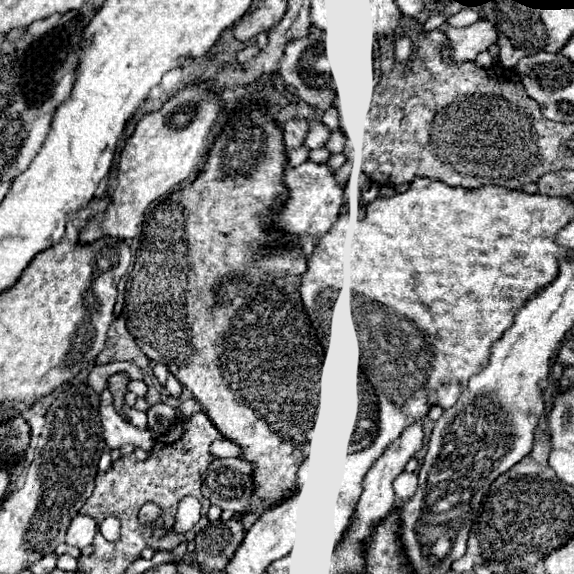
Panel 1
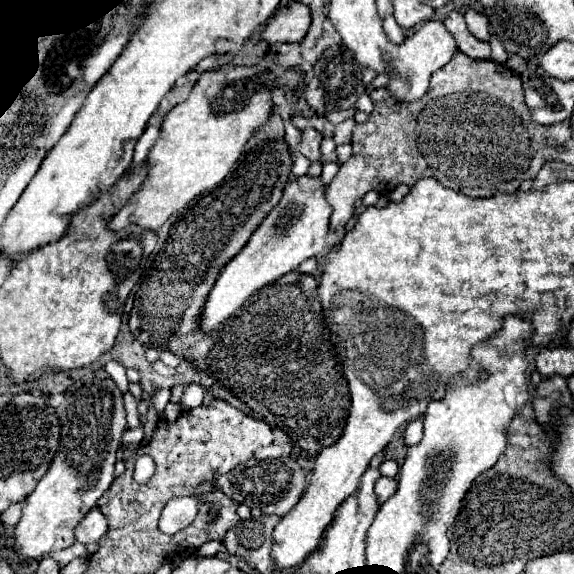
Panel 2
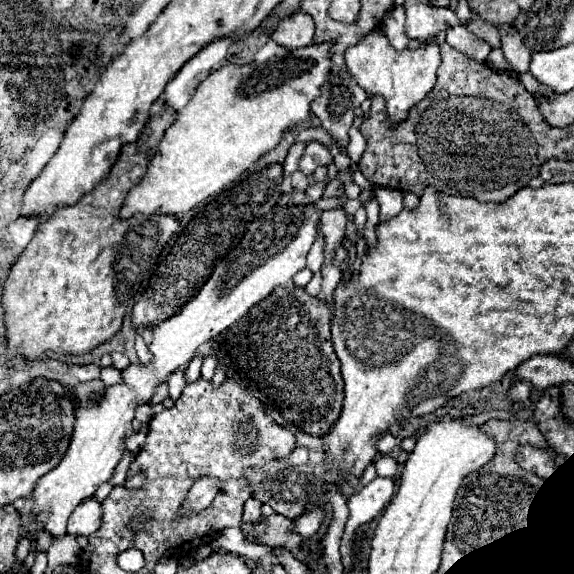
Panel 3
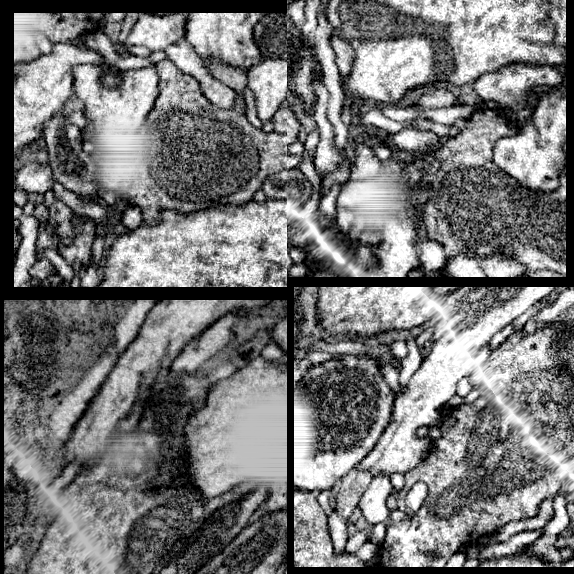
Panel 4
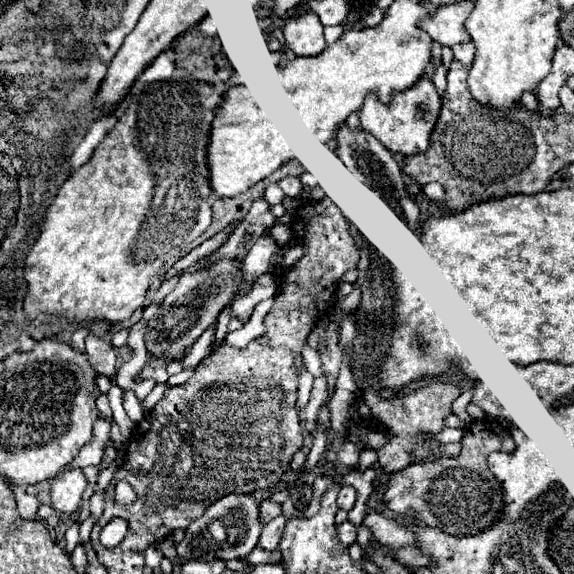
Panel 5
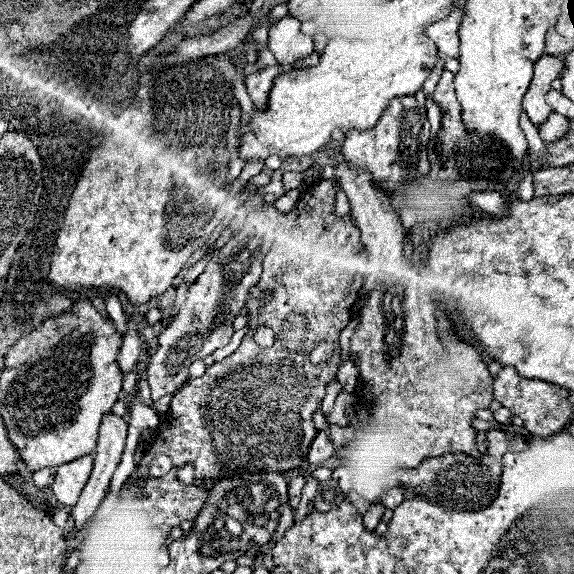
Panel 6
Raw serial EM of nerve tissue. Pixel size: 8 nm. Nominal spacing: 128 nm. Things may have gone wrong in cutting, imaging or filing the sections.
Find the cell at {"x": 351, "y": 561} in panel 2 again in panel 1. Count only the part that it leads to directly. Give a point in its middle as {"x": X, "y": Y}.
{"x": 348, "y": 560}

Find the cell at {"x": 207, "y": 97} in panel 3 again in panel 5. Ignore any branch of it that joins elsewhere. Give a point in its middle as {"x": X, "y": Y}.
{"x": 262, "y": 124}

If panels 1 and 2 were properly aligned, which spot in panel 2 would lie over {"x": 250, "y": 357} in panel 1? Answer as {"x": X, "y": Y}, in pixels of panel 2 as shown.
{"x": 260, "y": 358}

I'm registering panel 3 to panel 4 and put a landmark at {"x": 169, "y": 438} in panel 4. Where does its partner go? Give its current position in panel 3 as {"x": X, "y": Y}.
{"x": 169, "y": 142}

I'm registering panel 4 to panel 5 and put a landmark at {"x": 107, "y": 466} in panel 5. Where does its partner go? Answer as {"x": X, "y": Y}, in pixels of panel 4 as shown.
{"x": 411, "y": 458}

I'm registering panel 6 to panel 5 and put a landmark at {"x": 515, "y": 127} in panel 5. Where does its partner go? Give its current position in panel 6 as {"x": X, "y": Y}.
{"x": 500, "y": 130}

